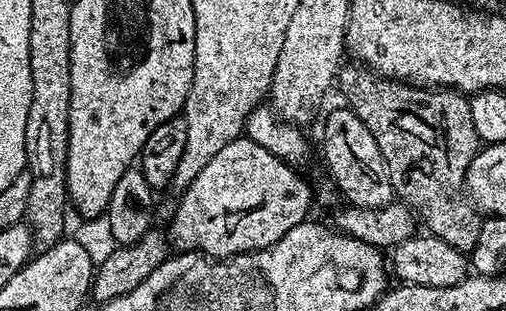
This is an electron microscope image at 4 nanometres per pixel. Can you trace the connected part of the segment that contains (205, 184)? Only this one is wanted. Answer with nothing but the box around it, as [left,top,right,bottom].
[169,138,313,260]

